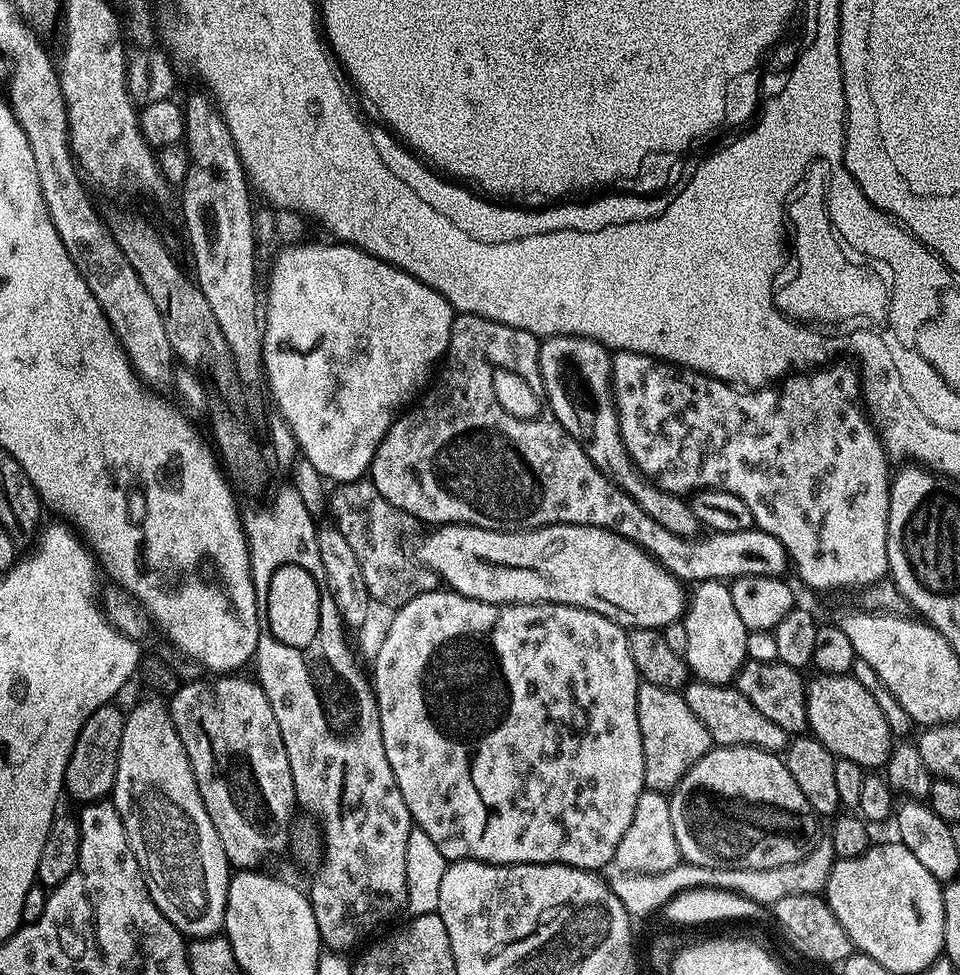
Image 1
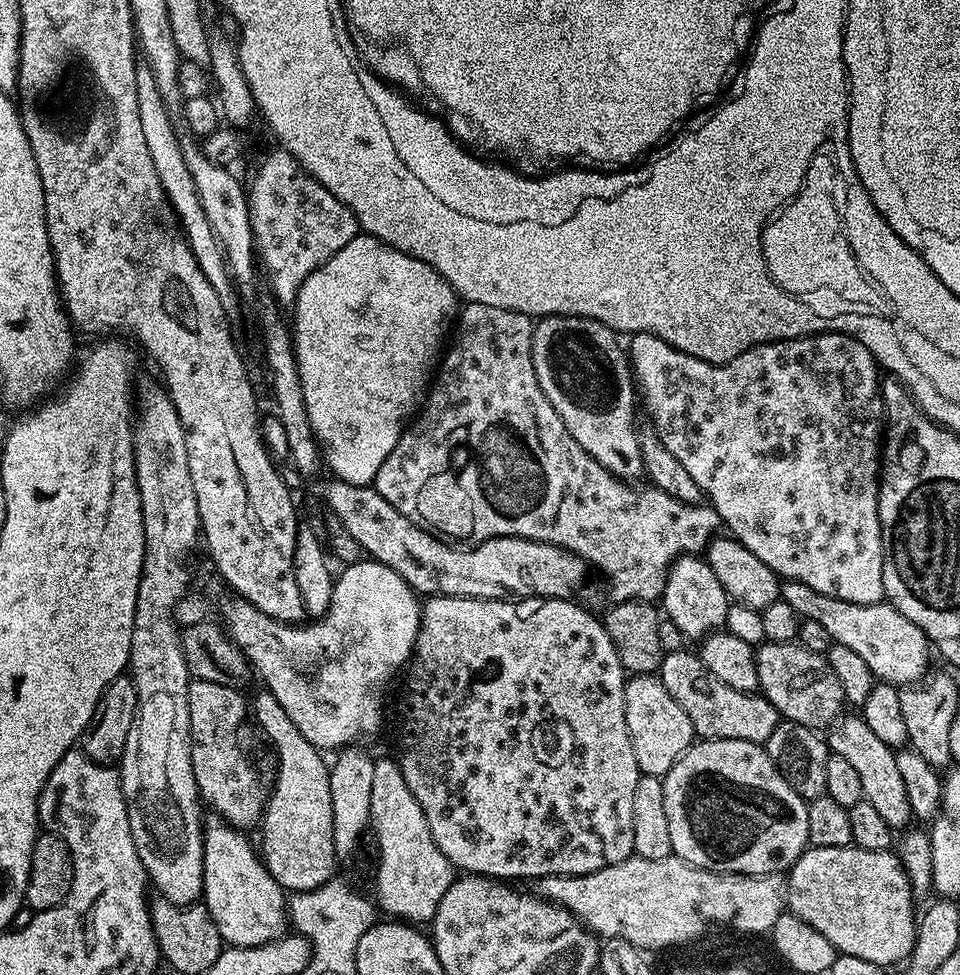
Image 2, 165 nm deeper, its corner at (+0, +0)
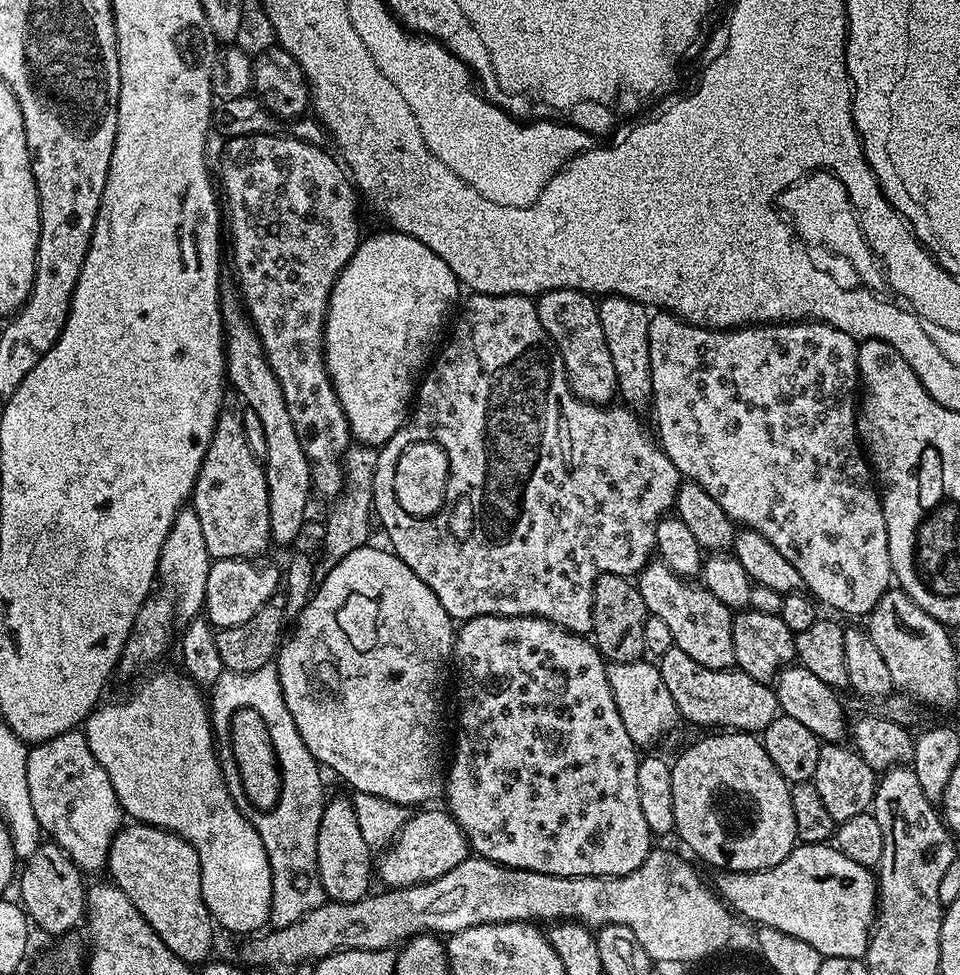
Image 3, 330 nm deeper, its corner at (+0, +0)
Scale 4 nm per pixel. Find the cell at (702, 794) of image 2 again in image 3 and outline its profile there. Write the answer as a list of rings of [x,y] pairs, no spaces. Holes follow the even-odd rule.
[[[720,730],[715,734],[704,734],[697,744],[692,744],[677,760],[671,761],[672,781],[674,782],[674,829],[675,835],[680,835],[680,840],[700,860],[713,864],[716,870],[727,870],[730,872],[761,872],[764,868],[778,866],[789,856],[792,849],[796,847],[796,827],[794,826],[794,806],[790,806],[790,794],[792,793],[788,781],[778,774],[774,762],[770,762],[770,754],[766,754],[763,743],[751,732],[734,732],[731,730]]]

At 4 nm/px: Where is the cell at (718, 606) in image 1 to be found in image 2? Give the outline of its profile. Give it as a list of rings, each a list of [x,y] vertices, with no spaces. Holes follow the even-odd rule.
[[[699,555],[679,556],[673,562],[664,583],[662,612],[666,619],[678,626],[684,638],[699,642],[710,633],[723,629],[729,603],[726,590],[704,558]]]

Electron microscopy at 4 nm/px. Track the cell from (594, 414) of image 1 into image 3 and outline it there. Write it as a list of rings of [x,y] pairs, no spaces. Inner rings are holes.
[[[559,288],[540,293],[535,297],[535,302],[538,318],[548,337],[555,342],[556,350],[564,363],[570,390],[587,404],[611,405],[618,396],[616,375],[614,361],[610,358],[610,350],[602,334],[597,301],[587,292]]]

